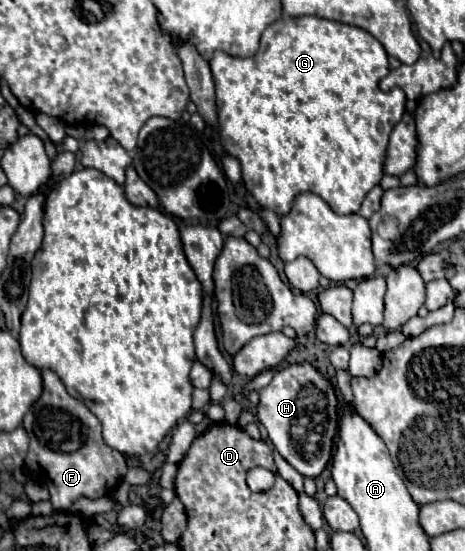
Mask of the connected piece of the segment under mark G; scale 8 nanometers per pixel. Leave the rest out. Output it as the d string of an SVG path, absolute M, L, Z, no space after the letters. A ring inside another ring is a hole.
M283 16L283 20L277 20L273 24L273 30L263 32L263 46L261 50L251 56L251 58L233 58L225 52L215 52L211 60L211 72L215 80L215 90L217 90L217 108L219 108L219 132L221 132L221 144L225 150L239 158L241 168L243 168L243 180L245 188L253 194L253 198L263 206L273 210L279 218L289 214L293 200L301 192L313 192L321 196L333 212L337 214L355 214L359 212L359 206L367 192L377 186L383 178L383 164L385 164L385 150L387 150L387 140L393 130L393 126L401 120L405 112L405 98L401 88L393 88L389 92L379 90L379 80L389 74L389 62L387 62L387 52L381 46L377 38L373 38L367 30L319 16L303 16L303 18L289 18Z

